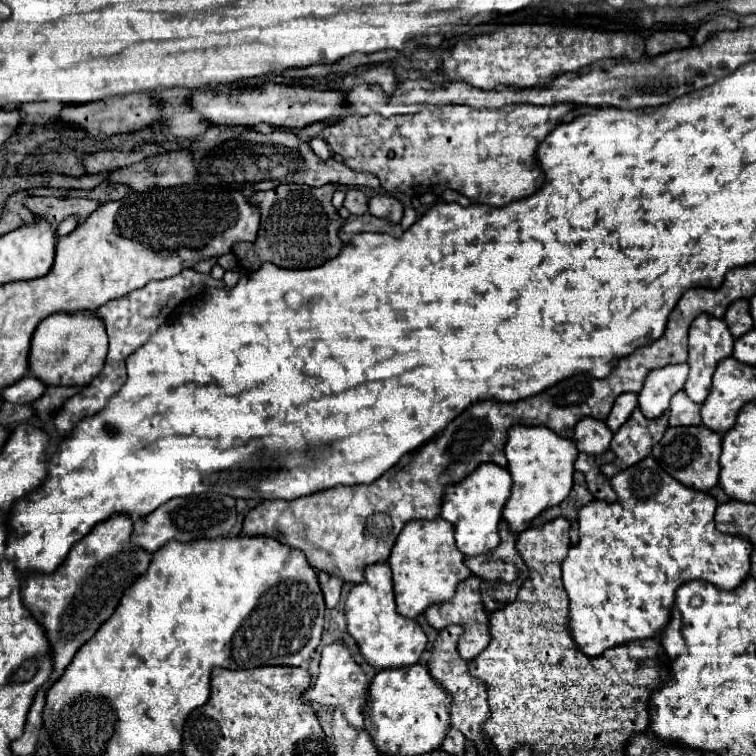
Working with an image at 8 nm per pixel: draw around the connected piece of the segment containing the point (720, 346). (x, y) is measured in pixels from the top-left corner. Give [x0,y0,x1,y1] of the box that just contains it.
[686,314,734,404]

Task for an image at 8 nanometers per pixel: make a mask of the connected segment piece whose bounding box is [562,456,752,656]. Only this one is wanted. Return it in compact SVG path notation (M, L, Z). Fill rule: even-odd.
M652 456L644 458L642 462L630 466L626 470L622 470L622 472L618 472L612 478L612 488L614 488L614 492L618 496L618 500L614 504L592 500L588 506L584 506L580 510L580 514L578 514L580 544L572 546L568 556L566 556L566 560L562 562L562 582L564 582L564 588L566 588L568 598L570 598L572 638L576 640L576 644L582 648L582 652L586 656L600 656L600 654L604 654L606 650L610 650L614 646L620 646L620 644L626 644L626 642L634 642L634 640L642 640L642 638L660 636L662 628L670 622L670 614L672 614L672 606L674 606L674 592L682 584L690 582L690 580L708 580L708 582L716 584L718 588L736 588L750 574L752 546L750 546L750 542L746 542L740 536L728 536L728 534L722 534L722 532L716 530L716 526L714 526L714 510L718 506L716 498L710 496L708 492L700 492L700 490L694 490L694 488L688 488L688 486L680 484L676 478L672 478L668 472L664 472Z

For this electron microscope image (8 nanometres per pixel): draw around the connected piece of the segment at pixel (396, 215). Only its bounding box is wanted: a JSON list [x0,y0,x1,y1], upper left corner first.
[368,194,404,224]

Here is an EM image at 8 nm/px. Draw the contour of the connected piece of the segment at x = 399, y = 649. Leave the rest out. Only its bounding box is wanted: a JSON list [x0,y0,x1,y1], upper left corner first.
[344,560,428,670]

